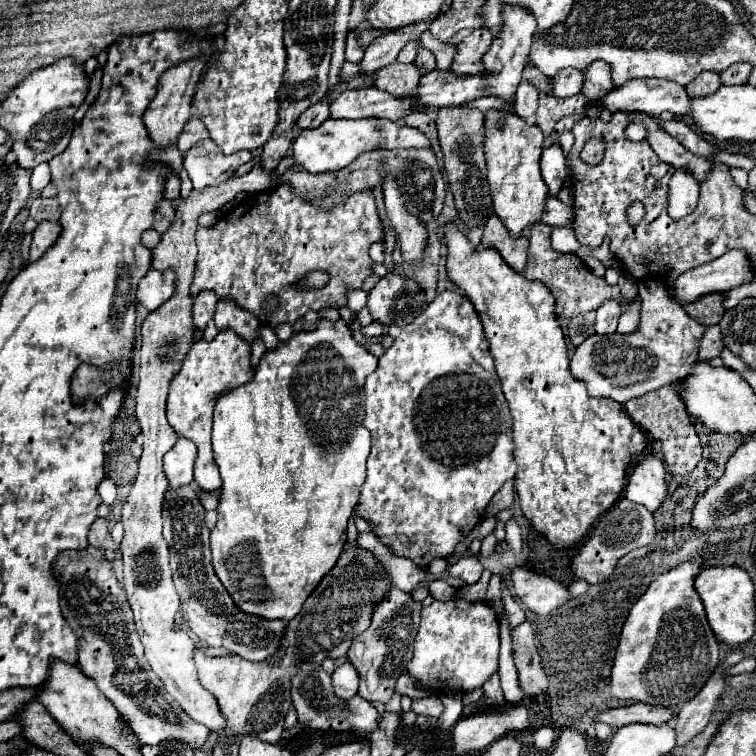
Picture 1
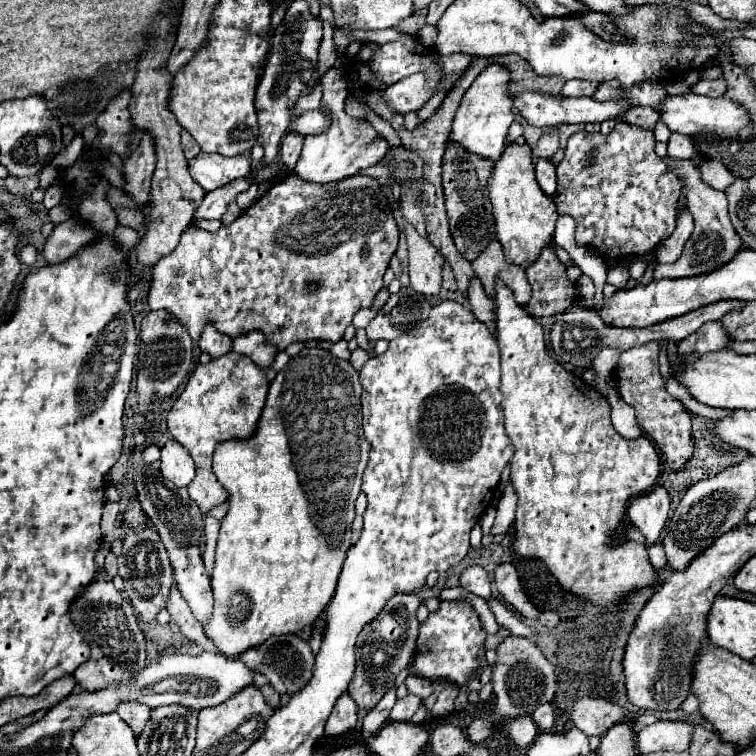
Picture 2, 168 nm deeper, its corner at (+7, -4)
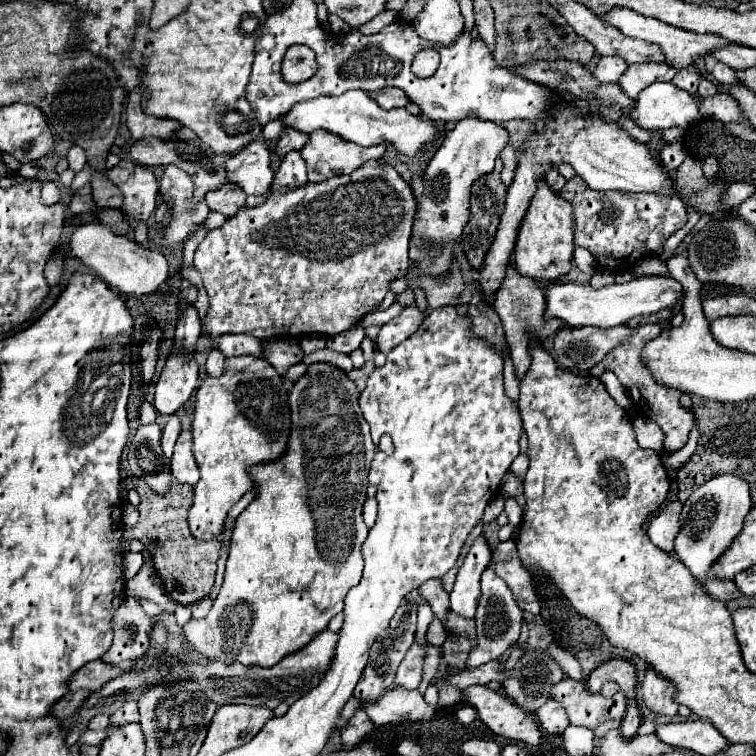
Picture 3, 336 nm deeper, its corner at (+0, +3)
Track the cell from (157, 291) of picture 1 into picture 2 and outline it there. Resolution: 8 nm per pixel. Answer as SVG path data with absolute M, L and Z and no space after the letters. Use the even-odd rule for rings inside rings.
M291 173L275 183L231 225L221 225L217 233L195 227L187 229L181 235L179 247L153 267L149 307L173 313L185 323L193 341L199 341L203 325L211 323L219 333L233 339L239 333L261 331L281 351L295 341L337 343L343 339L353 315L373 305L397 243L399 227L377 179L351 175L331 185L311 185ZM311 285L317 289L309 291Z

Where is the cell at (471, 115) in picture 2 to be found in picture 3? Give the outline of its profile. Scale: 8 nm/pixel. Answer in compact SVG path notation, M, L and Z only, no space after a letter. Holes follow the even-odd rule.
M470 114L456 122L452 130L448 130L442 146L428 162L424 174L424 192L418 200L418 218L412 228L410 248L410 260L414 260L426 274L440 276L448 270L450 260L454 258L452 244L460 238L462 226L470 218L470 186L476 178L494 170L494 160L508 146L508 140L510 134L504 126Z

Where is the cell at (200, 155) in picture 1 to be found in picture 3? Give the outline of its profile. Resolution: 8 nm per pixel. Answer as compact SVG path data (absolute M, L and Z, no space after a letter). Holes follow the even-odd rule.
M264 140L252 142L224 162L226 178L238 184L246 194L264 194L270 190L274 172L270 168L270 150Z

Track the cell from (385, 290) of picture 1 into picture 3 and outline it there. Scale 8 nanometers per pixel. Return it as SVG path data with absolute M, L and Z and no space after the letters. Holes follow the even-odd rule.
M416 304L404 306L402 312L394 320L390 320L388 324L384 324L380 328L380 334L376 338L378 350L390 352L398 342L402 342L404 338L414 334L414 330L418 330L422 320L424 320L424 312Z

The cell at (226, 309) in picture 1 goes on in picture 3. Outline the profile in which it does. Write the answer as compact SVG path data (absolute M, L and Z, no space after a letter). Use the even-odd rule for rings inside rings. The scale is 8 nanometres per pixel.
M278 338L278 340L270 340L270 342L262 342L262 356L274 366L274 370L278 370L278 374L286 374L288 366L302 360L304 352L300 350L298 340Z

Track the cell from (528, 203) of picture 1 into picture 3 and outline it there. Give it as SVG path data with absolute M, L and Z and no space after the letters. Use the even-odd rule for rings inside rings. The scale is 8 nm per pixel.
M538 178L536 194L532 196L532 202L522 218L522 226L518 228L518 238L514 246L516 270L522 276L536 278L536 280L548 280L548 282L566 274L572 266L570 264L572 252L574 252L572 232L574 232L574 222L572 222L570 202L560 198L560 194L556 194L544 182L544 178Z

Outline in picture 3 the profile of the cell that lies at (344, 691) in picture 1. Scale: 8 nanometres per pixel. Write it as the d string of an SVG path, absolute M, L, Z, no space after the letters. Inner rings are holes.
M358 708L358 710L354 712L354 716L348 720L348 724L340 730L342 744L344 744L346 748L356 746L358 742L362 742L362 740L368 736L368 732L370 732L372 728L374 728L374 724L372 724L370 718L366 716L366 712L364 712L362 708Z

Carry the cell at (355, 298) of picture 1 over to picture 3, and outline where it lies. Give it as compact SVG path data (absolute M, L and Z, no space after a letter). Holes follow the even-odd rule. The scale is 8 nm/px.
M394 302L392 306L388 306L386 310L374 308L374 310L370 310L370 312L362 318L362 326L364 326L364 328L368 328L368 326L382 326L382 324L390 322L394 316L398 316L400 310L402 310L402 306L396 304L396 302Z

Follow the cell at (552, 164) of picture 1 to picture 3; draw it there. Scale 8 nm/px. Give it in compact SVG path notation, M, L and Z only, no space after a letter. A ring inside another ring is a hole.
M550 168L550 170L546 172L546 182L548 182L548 186L550 186L552 190L560 192L566 180L564 180L564 176L562 176L562 174L560 174L556 168Z

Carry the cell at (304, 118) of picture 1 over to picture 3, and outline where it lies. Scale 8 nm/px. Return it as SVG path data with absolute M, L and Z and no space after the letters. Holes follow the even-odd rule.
M290 150L286 158L282 158L280 168L274 174L272 190L282 190L286 186L302 186L306 182L306 162L302 160L298 150Z

